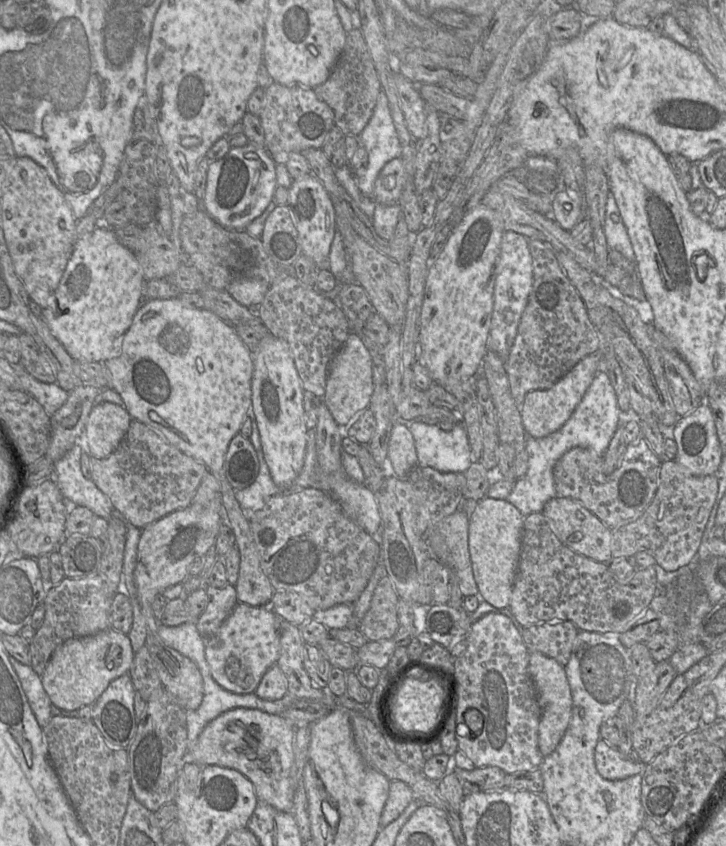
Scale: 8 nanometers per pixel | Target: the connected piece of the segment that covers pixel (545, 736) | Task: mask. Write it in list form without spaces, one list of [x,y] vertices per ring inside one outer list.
[[[539,652],[529,654],[528,672],[533,681],[541,708],[538,747],[543,757],[551,754],[563,738],[572,714],[572,695],[564,666]]]

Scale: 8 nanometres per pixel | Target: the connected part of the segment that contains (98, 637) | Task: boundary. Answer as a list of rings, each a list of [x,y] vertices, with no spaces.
[[[109,627],[94,635],[71,638],[53,652],[41,681],[51,703],[65,711],[93,705],[114,679],[128,674],[135,652],[127,634]]]

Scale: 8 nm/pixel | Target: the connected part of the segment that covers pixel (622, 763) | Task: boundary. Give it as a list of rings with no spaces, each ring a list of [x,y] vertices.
[[[601,738],[596,744],[594,761],[598,773],[606,780],[622,780],[642,774],[646,764],[641,761],[633,762],[623,756],[617,748],[610,746]]]

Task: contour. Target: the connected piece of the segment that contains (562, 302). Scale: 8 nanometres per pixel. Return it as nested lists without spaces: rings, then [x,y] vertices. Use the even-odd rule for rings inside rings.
[[[538,239],[529,240],[529,249],[532,256],[533,285],[515,341],[505,360],[511,395],[520,408],[528,392],[550,388],[584,357],[599,352],[599,337],[589,320],[585,304],[564,273],[555,251]]]

